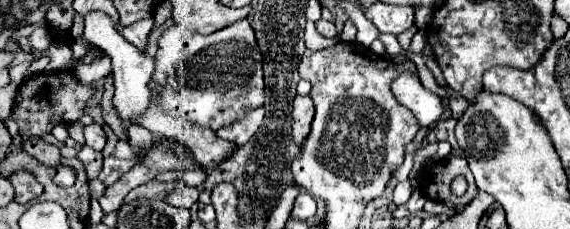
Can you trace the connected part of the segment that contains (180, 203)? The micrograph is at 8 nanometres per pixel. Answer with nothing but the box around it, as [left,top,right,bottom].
[167,187,199,209]

